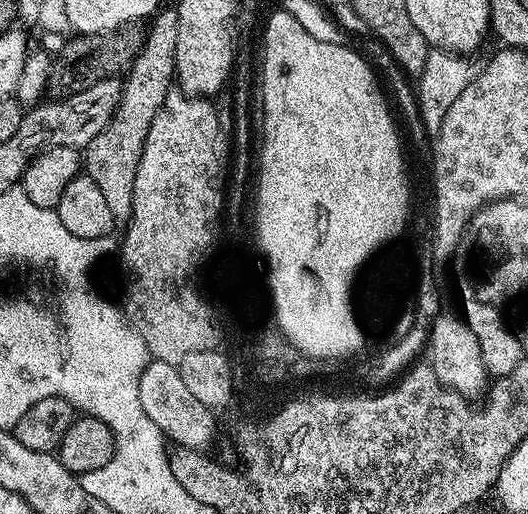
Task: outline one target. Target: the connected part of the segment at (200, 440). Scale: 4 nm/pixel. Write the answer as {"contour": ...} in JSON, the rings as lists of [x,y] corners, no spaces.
{"contour":[[[149,361],[138,384],[138,400],[142,402],[142,412],[146,412],[146,416],[150,416],[150,420],[158,424],[169,443],[177,442],[177,447],[197,452],[211,444],[212,437],[216,434],[213,411],[190,393],[190,388],[186,388],[179,369],[173,363]]]}

